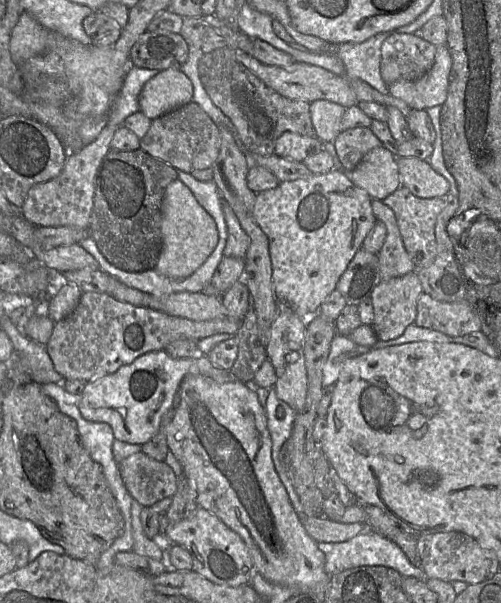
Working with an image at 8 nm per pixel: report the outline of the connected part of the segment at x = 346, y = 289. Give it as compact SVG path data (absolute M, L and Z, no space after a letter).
M360 248L340 277L336 289L342 294L347 305L358 306L371 298L373 290L380 282L378 254Z

